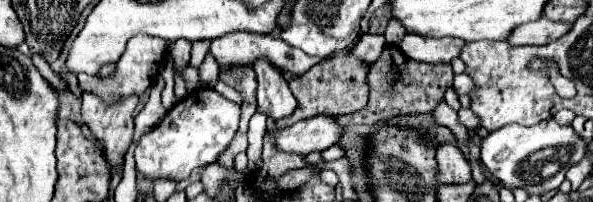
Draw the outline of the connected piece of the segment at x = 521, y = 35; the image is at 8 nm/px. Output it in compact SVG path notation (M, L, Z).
M536 20L528 24L520 24L514 28L514 36L508 36L508 44L514 46L540 46L540 44L550 44L552 40L564 36L570 30L570 24L564 22L550 22L550 20Z

